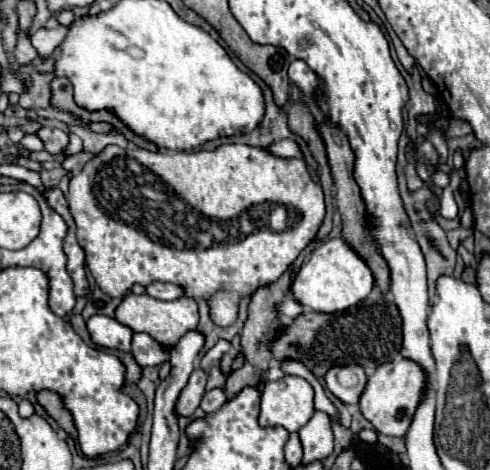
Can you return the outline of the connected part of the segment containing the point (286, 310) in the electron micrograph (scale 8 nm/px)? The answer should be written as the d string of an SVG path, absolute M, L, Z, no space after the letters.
M286 297L282 303L278 303L278 313L280 313L280 317L296 319L298 315L304 313L304 307L294 297Z

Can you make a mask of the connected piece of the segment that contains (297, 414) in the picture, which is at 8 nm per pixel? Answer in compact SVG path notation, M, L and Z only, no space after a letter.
M284 375L278 381L268 381L262 387L260 423L262 427L286 427L298 431L314 413L314 389L296 375Z

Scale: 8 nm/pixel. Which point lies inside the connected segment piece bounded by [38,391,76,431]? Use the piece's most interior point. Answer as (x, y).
(52, 402)

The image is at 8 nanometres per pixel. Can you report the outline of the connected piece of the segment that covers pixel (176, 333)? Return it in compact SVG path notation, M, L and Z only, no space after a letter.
M128 293L122 303L116 307L116 321L122 325L128 325L132 331L144 331L154 341L158 341L164 347L174 347L180 337L184 337L188 331L194 331L198 327L200 315L198 315L198 303L190 297L178 297L174 301L160 301L148 295L134 295Z

